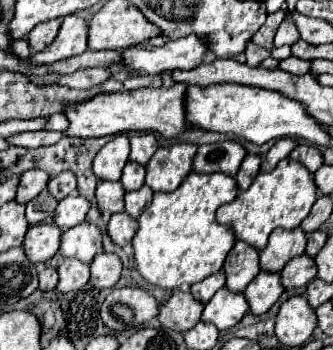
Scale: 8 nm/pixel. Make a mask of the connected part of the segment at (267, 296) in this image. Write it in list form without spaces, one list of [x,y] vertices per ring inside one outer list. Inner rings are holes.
[[[260,272],[244,290],[244,296],[250,304],[252,314],[264,314],[272,308],[272,304],[280,298],[284,286],[280,282],[280,274]]]

